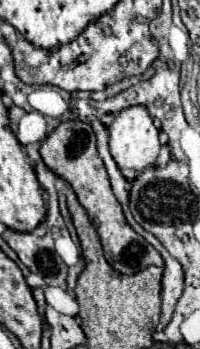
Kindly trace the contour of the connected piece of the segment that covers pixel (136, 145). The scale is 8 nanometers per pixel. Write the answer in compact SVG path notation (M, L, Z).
M129 107L109 125L109 151L119 169L141 171L155 163L159 149L159 131L145 107Z

